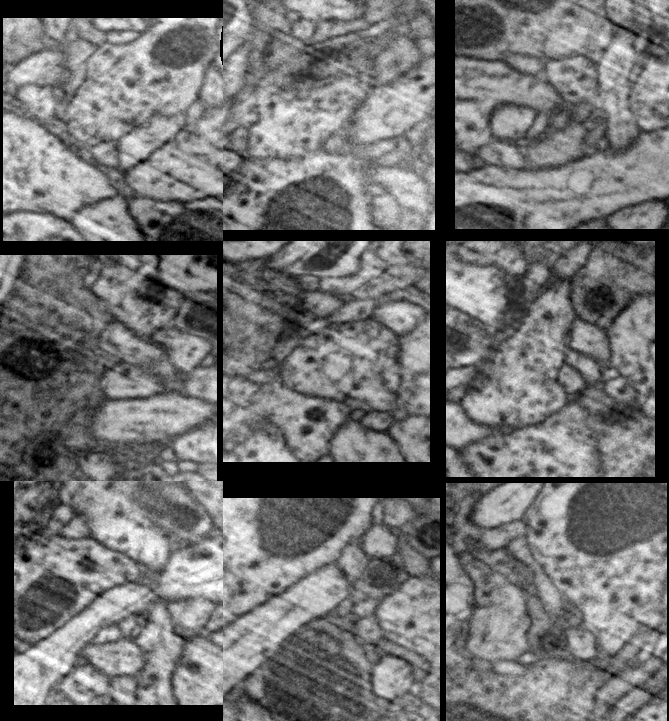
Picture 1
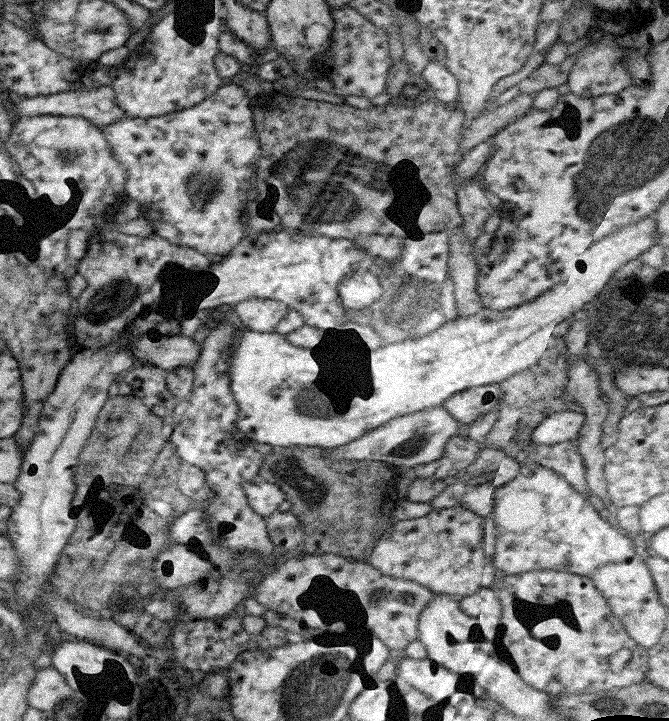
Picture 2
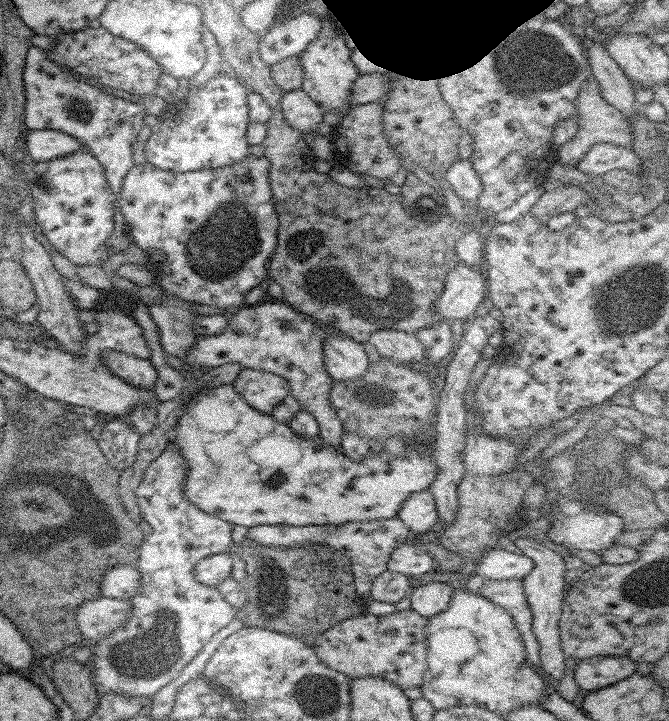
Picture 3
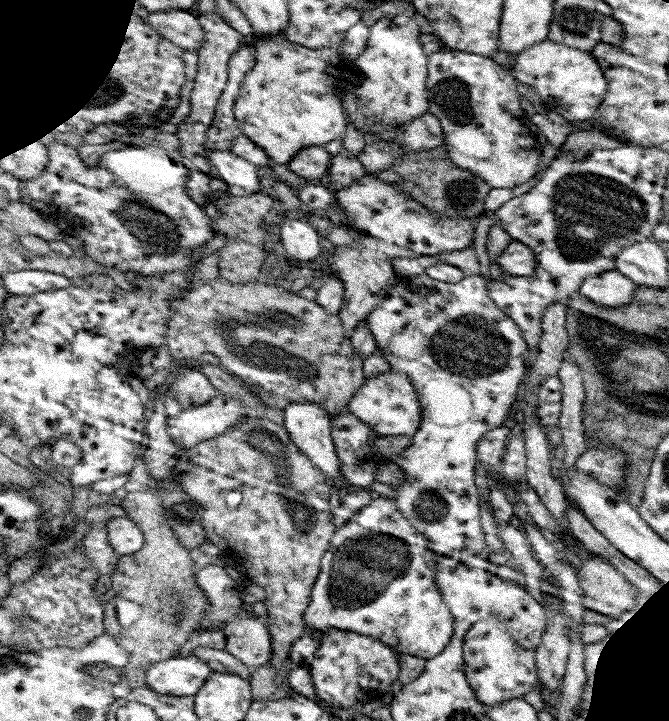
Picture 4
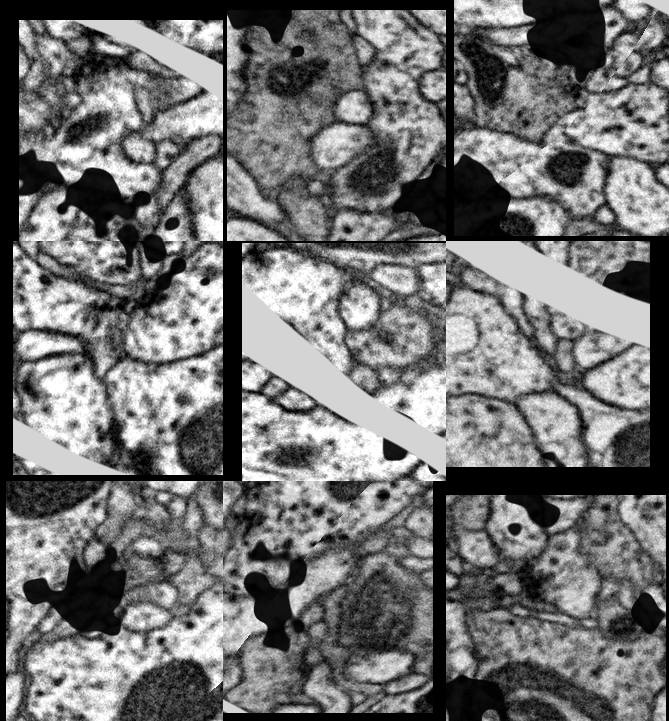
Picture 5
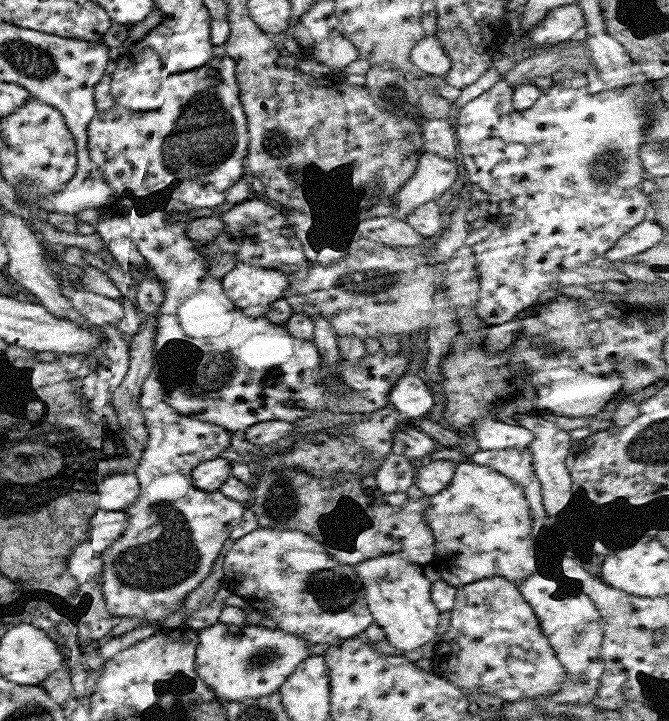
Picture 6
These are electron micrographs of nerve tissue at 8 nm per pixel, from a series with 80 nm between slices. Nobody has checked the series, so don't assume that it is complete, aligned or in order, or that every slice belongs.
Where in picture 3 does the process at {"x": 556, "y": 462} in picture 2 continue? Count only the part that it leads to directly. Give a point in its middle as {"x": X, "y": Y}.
{"x": 510, "y": 595}

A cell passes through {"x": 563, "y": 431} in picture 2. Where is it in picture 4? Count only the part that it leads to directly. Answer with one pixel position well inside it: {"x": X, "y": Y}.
{"x": 242, "y": 177}

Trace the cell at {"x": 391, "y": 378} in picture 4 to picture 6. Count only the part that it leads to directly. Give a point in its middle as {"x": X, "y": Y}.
{"x": 253, "y": 289}

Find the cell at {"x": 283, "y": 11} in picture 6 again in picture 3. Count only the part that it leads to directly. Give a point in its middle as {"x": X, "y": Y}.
{"x": 300, "y": 111}

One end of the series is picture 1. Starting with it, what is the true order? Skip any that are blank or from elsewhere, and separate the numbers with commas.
1, 2, 5, 3, 6, 4

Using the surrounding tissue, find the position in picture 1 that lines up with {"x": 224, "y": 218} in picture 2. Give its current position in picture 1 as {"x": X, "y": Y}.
{"x": 158, "y": 520}

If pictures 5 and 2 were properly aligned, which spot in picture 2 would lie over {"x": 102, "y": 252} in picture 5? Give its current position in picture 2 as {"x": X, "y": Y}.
{"x": 88, "y": 13}

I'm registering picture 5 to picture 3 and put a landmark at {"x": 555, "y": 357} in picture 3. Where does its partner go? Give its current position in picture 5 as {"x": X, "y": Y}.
{"x": 305, "y": 517}

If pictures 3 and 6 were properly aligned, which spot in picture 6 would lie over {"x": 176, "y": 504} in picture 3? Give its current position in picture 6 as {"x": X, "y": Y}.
{"x": 172, "y": 411}

